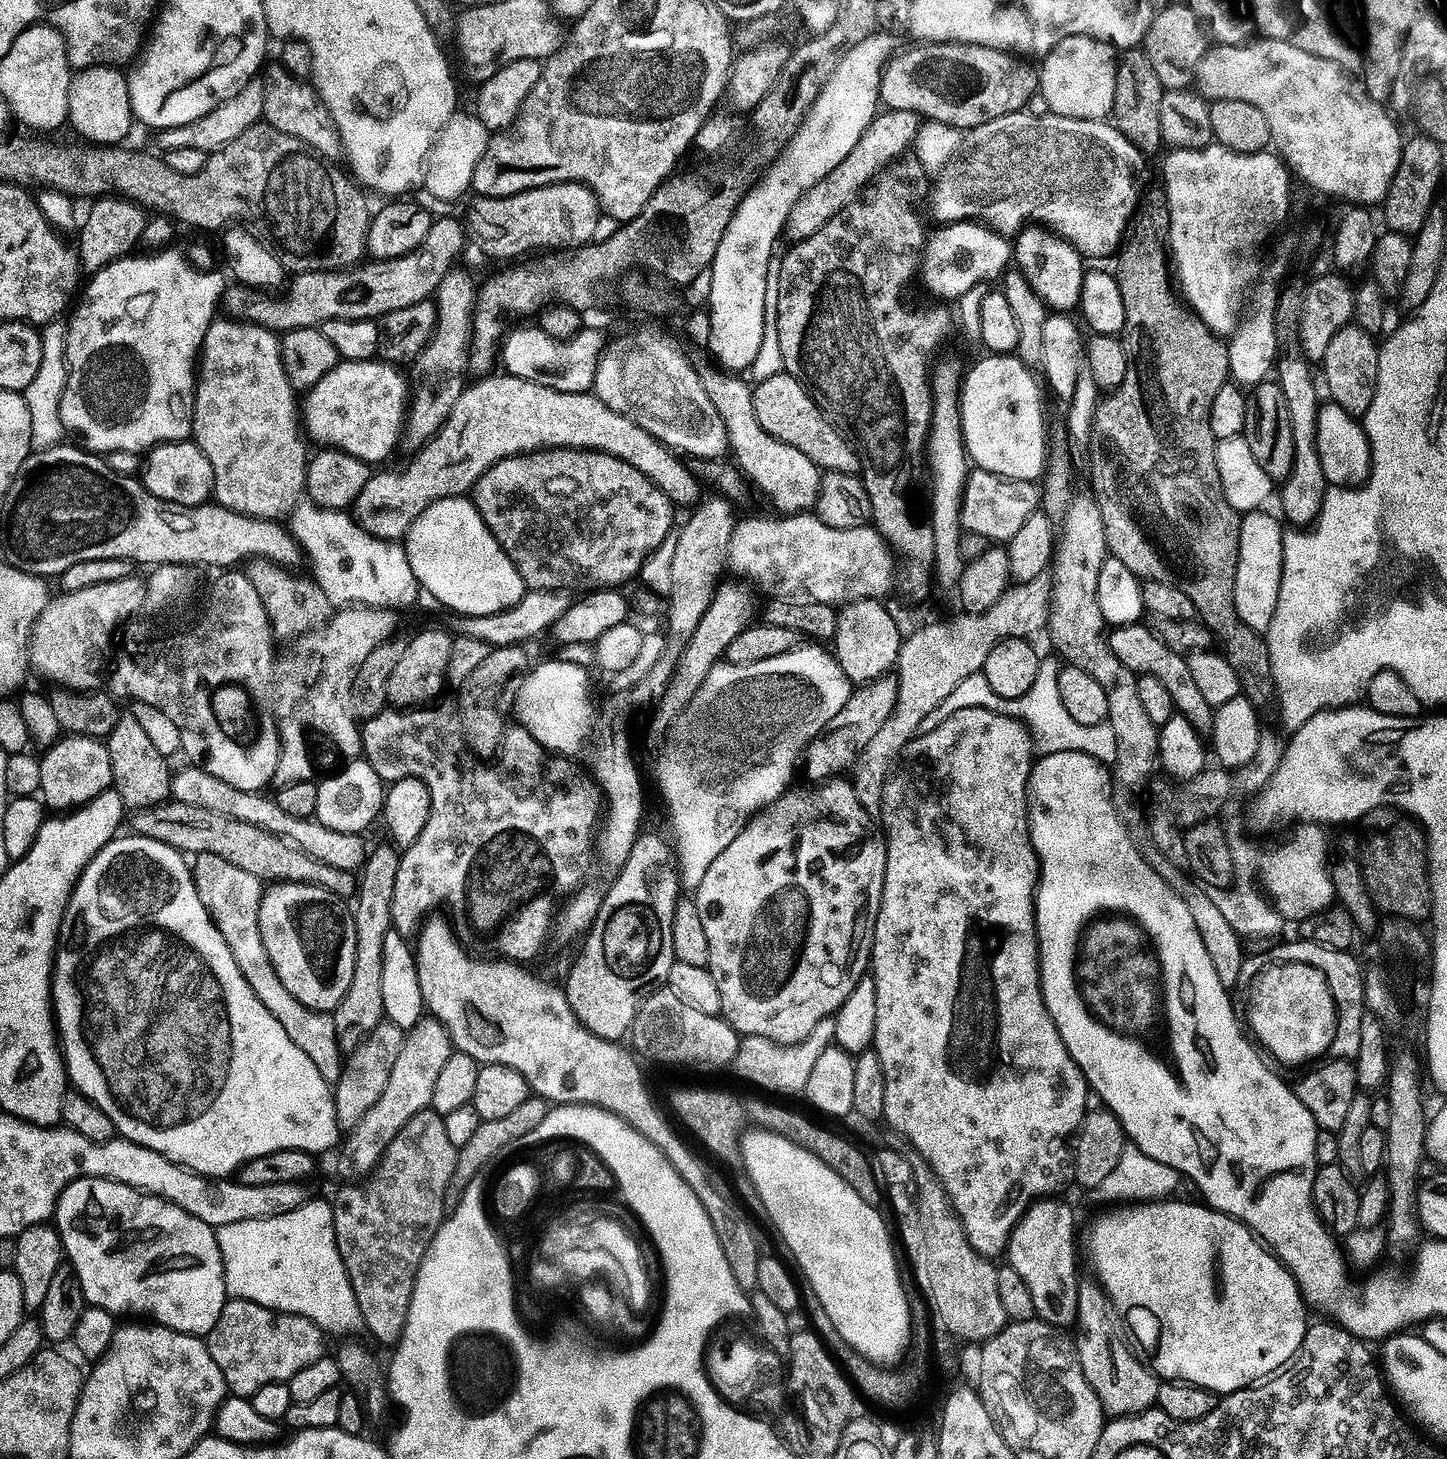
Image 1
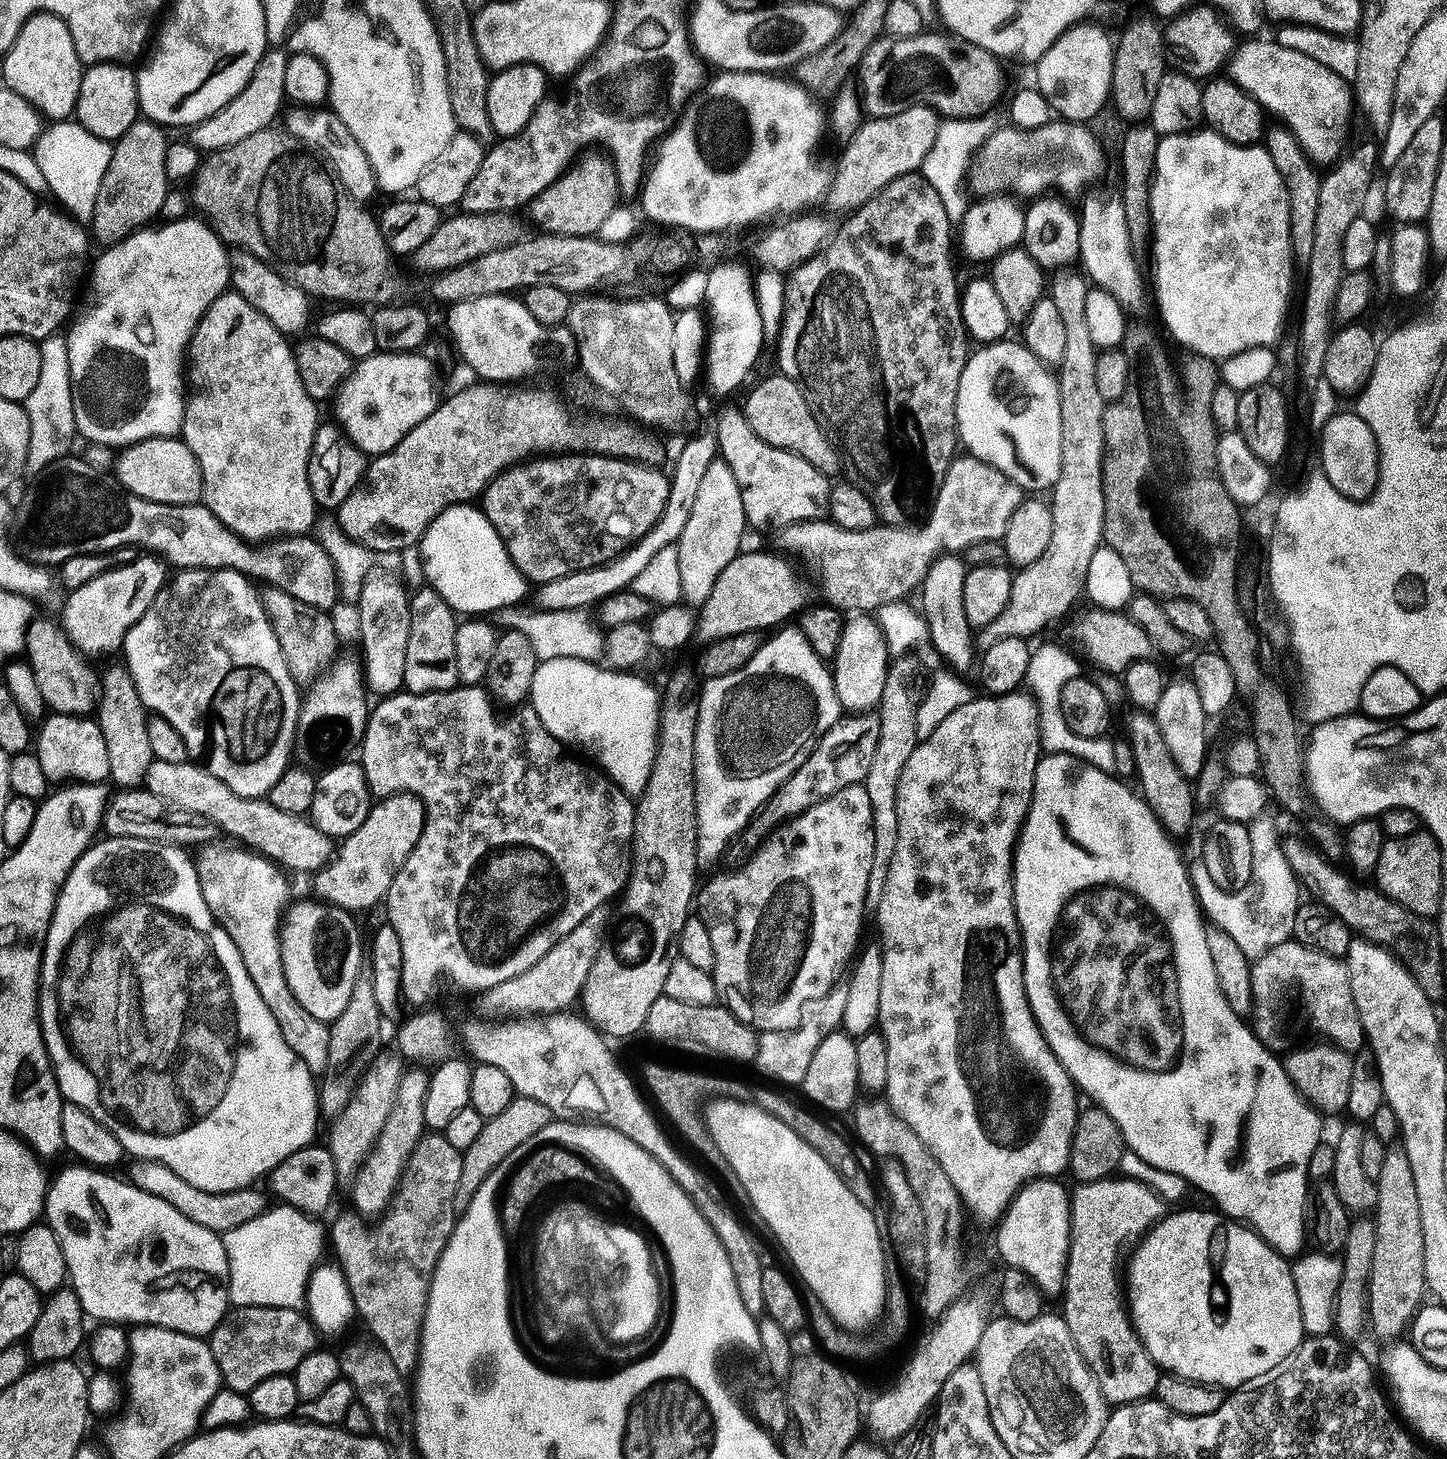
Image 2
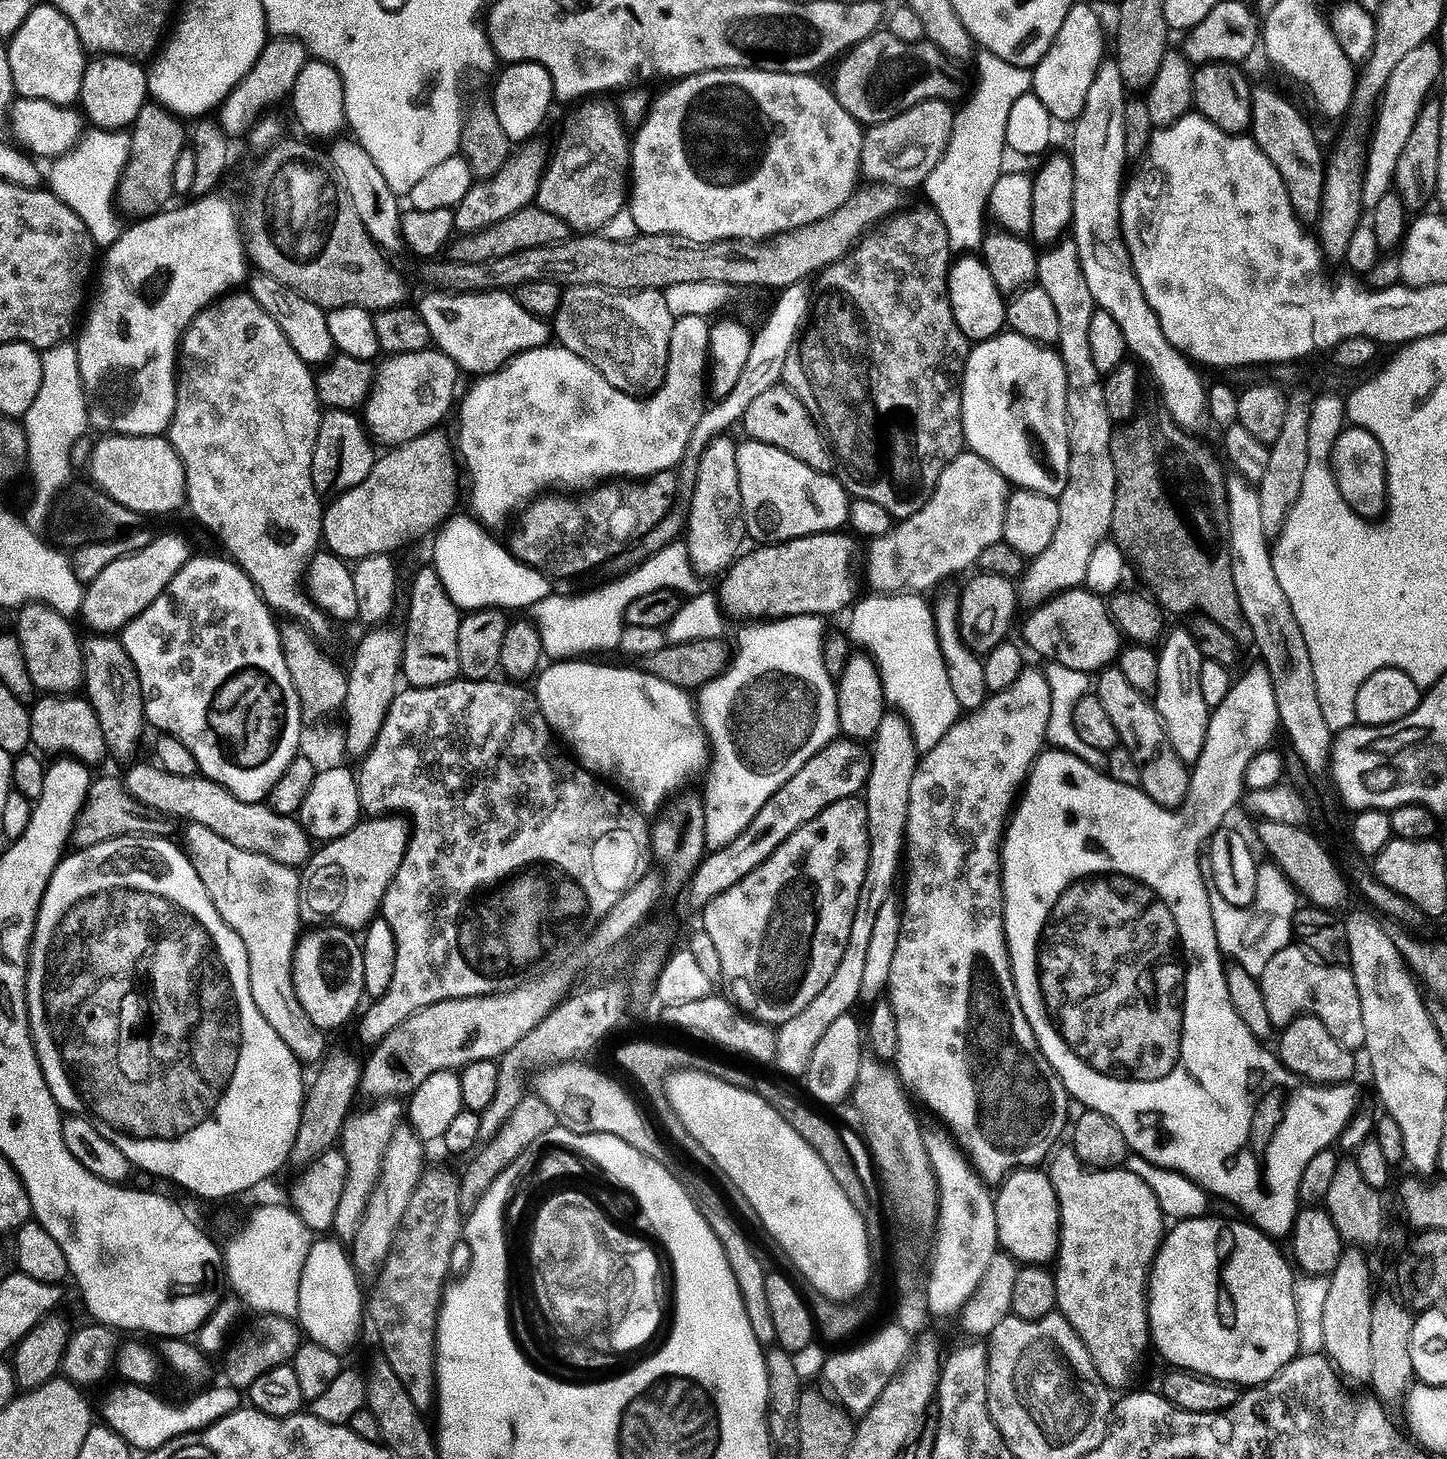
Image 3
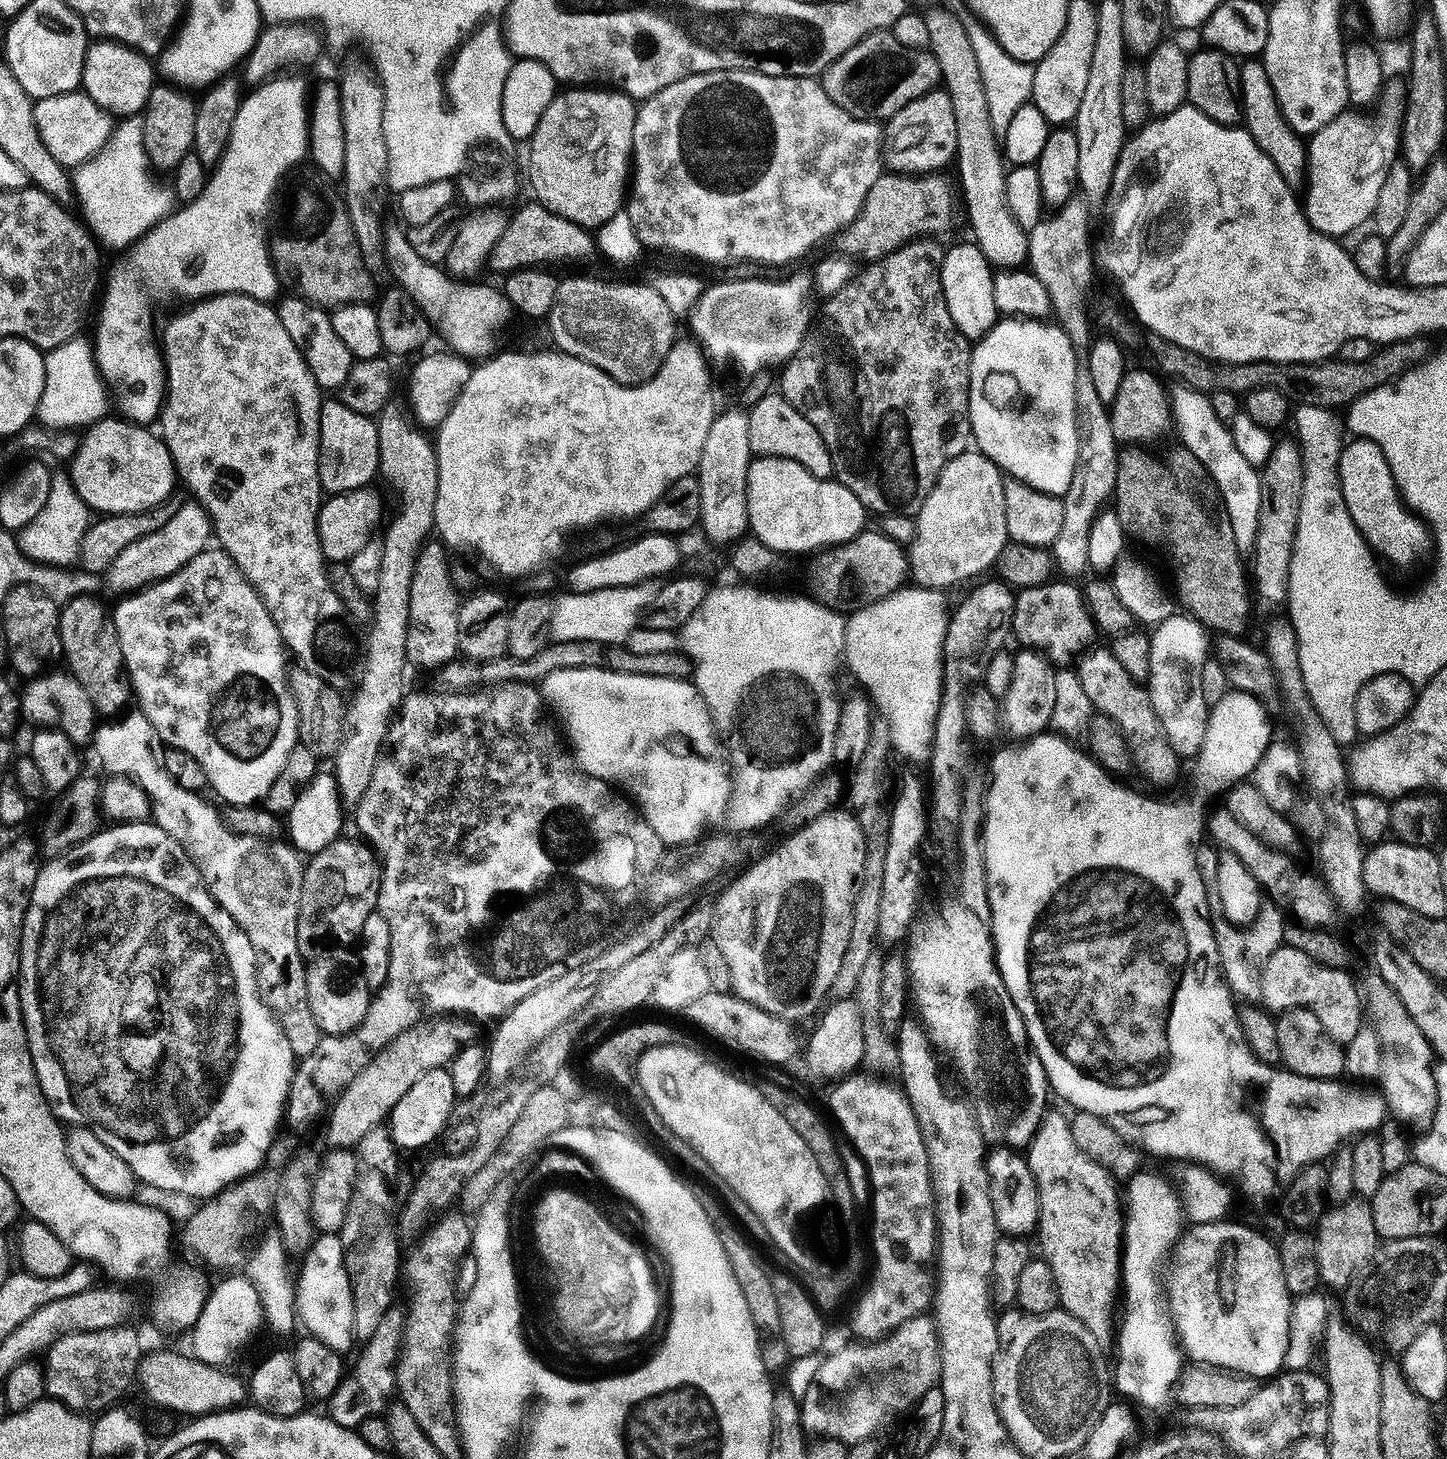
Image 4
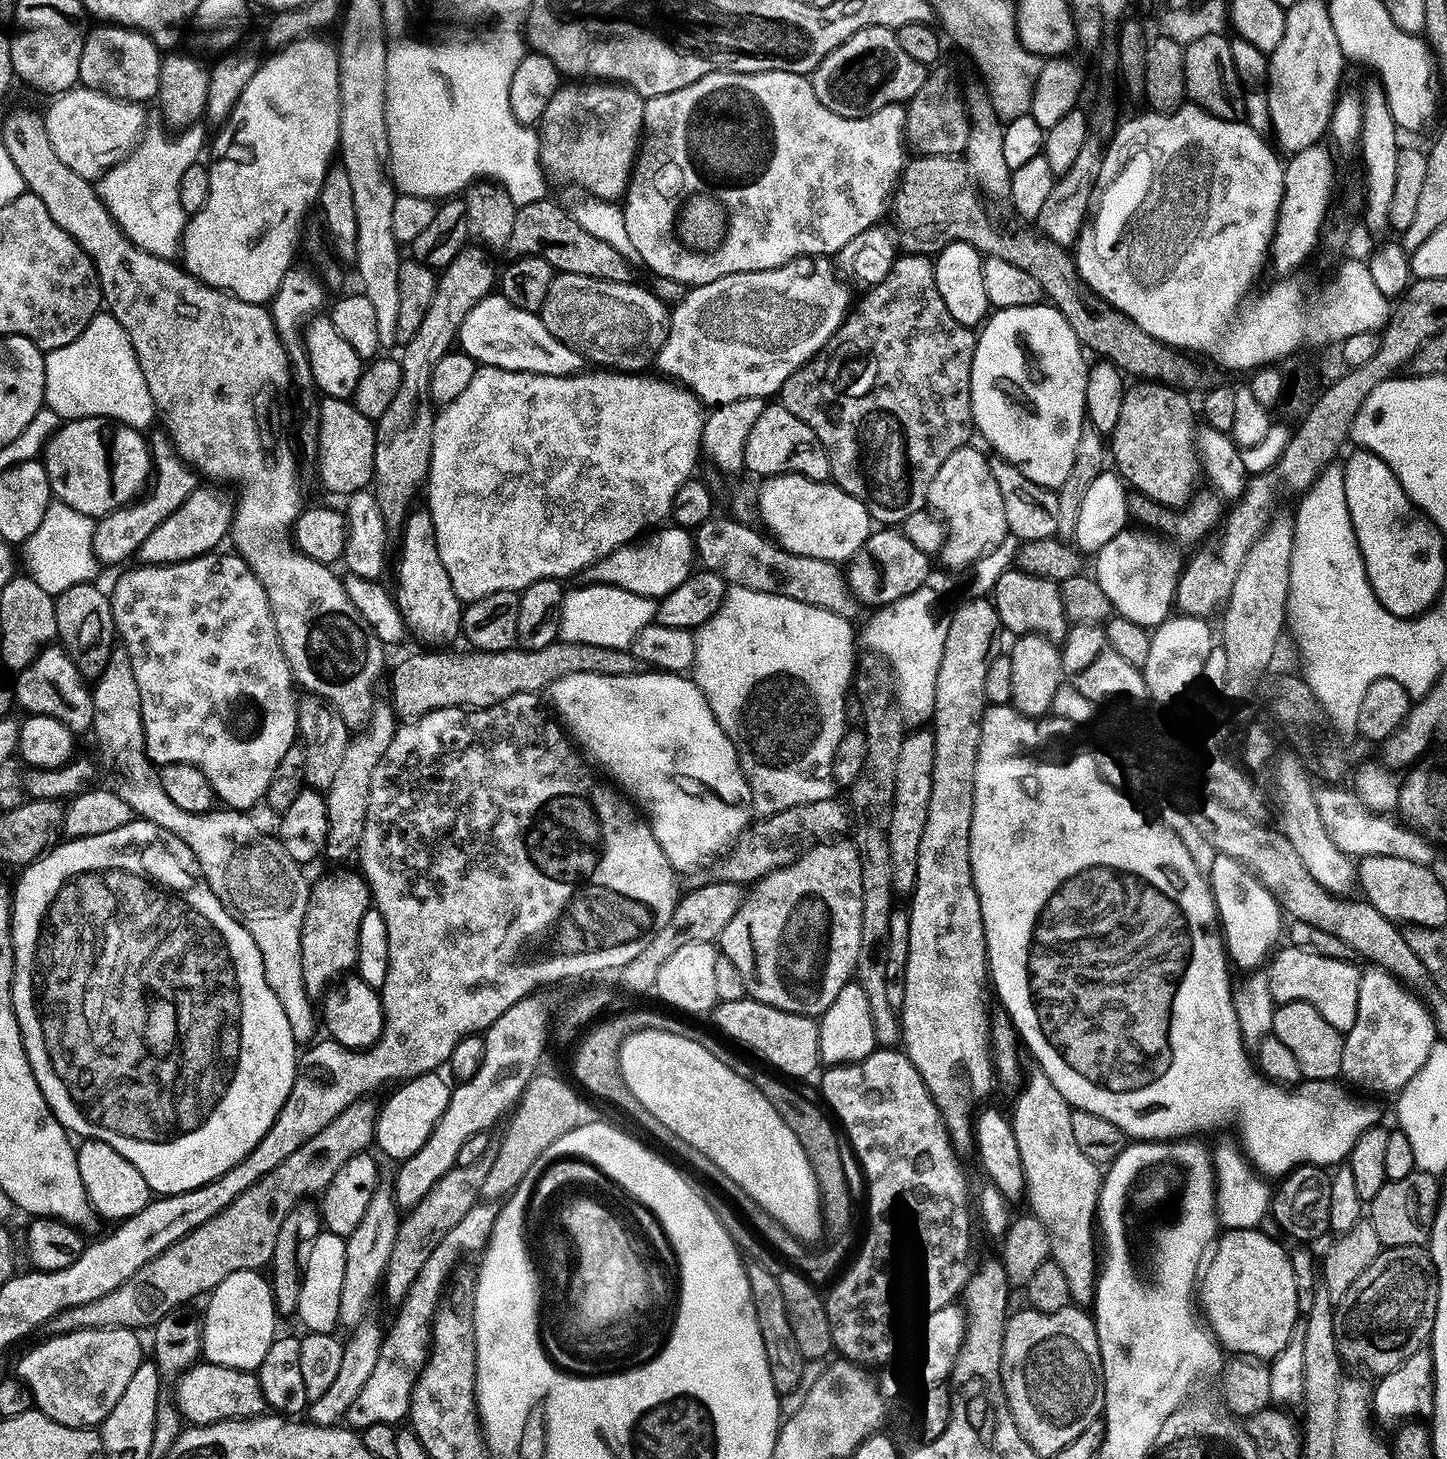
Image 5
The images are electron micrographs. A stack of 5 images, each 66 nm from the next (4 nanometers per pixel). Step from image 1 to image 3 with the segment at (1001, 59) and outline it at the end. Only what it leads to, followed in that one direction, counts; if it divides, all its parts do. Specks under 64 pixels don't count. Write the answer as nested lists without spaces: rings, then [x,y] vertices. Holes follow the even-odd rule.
[[[887,30],[876,32],[866,42],[862,42],[858,45],[858,47],[851,49],[851,51],[849,51],[847,55],[839,61],[838,67],[840,67],[840,69],[836,72],[836,84],[834,83],[834,91],[836,93],[836,97],[838,98],[838,102],[862,126],[875,126],[877,124],[881,124],[882,122],[890,122],[895,113],[910,110],[914,106],[918,106],[927,100],[946,100],[949,102],[955,101],[955,96],[960,92],[960,76],[956,73],[957,65],[952,61],[952,59],[950,59],[950,57],[948,57],[948,55],[945,54],[945,52],[938,50],[935,44],[929,44],[927,42],[922,44],[903,44],[902,42],[894,40]]]

